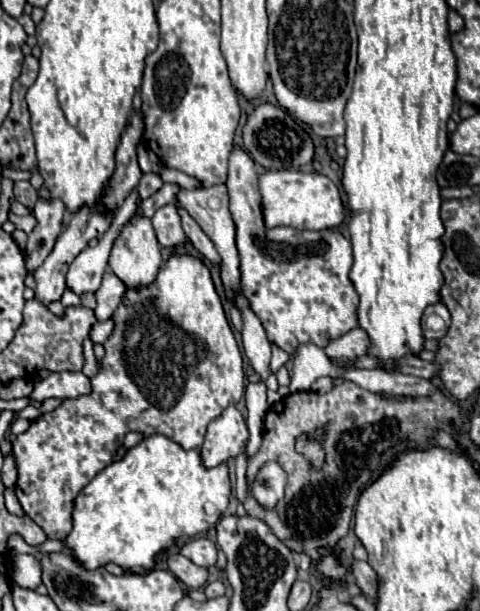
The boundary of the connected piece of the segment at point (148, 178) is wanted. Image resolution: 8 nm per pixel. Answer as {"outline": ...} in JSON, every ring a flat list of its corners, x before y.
{"outline":[[147,173,147,175,143,175,141,181,139,181,139,195,141,195,141,199,147,199,147,197,151,197,153,193,157,193,161,187,163,187,161,177,155,175,155,173]]}

